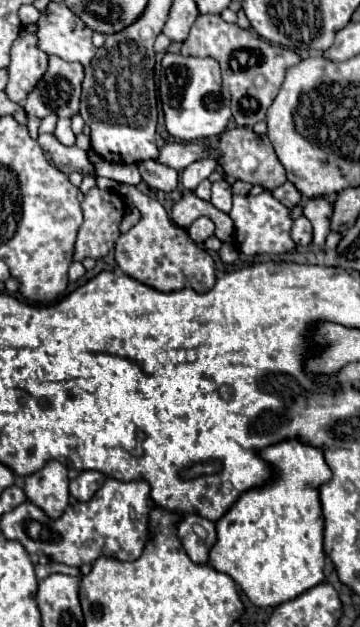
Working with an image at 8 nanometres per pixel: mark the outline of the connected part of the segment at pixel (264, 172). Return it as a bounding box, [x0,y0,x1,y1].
[216,127,286,191]

